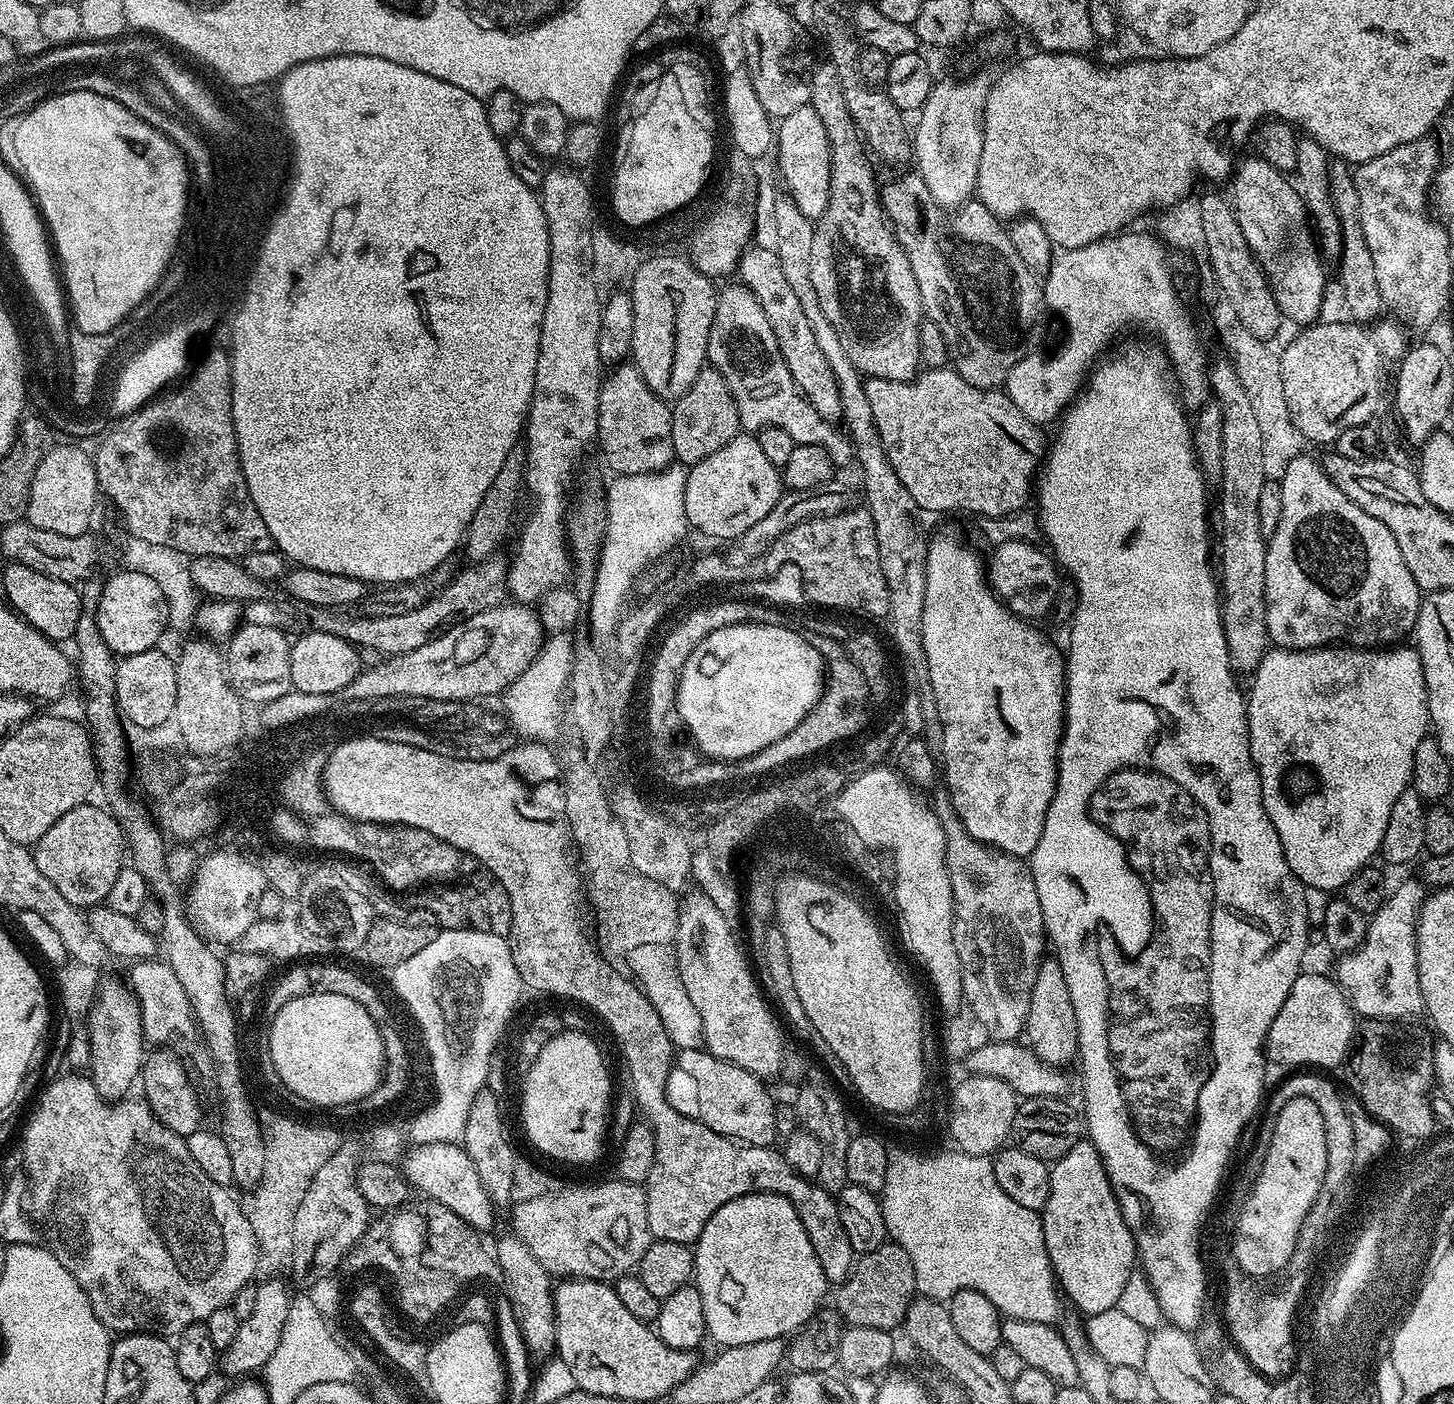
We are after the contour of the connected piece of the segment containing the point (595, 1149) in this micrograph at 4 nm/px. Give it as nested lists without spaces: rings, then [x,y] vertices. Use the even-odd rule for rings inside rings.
[[[561,1030],[542,1046],[540,1061],[534,1062],[532,1076],[526,1077],[524,1117],[526,1131],[532,1132],[532,1148],[568,1164],[598,1159],[604,1148],[611,1100],[612,1080],[599,1046],[584,1032]]]

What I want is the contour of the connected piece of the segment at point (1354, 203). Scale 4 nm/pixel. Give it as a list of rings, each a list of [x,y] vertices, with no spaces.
[[[1336,158],[1329,163],[1328,185],[1331,186],[1332,203],[1336,208],[1342,226],[1343,249],[1340,251],[1338,267],[1340,267],[1340,284],[1344,304],[1351,315],[1349,317],[1355,323],[1367,325],[1381,315],[1383,305],[1375,279],[1372,257],[1368,246],[1366,246],[1362,224],[1360,223],[1358,192],[1355,190],[1353,171],[1347,161]]]

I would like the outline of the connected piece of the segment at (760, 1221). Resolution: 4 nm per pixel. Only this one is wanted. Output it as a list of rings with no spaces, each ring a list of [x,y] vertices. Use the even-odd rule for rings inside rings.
[[[751,1192],[749,1196],[726,1202],[706,1222],[694,1245],[694,1255],[694,1287],[702,1294],[707,1335],[726,1348],[795,1333],[825,1303],[824,1291],[830,1288],[818,1263],[818,1254],[814,1254],[814,1246],[802,1226],[802,1218],[798,1218],[798,1210],[777,1192]]]

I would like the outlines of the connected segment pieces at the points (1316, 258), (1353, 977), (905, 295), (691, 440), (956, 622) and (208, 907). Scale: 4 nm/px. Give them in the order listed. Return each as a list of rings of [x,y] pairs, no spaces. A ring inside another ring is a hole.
[[[1255,154],[1249,156],[1249,160],[1239,161],[1230,180],[1232,211],[1236,213],[1238,226],[1242,226],[1246,246],[1250,246],[1253,256],[1260,261],[1268,277],[1268,283],[1272,286],[1272,297],[1278,302],[1281,317],[1285,321],[1293,320],[1294,323],[1300,324],[1296,326],[1307,326],[1321,319],[1320,311],[1324,308],[1325,265],[1313,237],[1311,240],[1307,230],[1304,229],[1304,220],[1306,224],[1304,199],[1296,192],[1295,183],[1285,173],[1279,172],[1277,168],[1270,166],[1270,162],[1261,160]]]
[[[1419,879],[1404,880],[1391,889],[1383,906],[1369,919],[1366,938],[1352,952],[1339,957],[1334,979],[1341,992],[1348,998],[1357,1017],[1370,1020],[1404,1018],[1411,1012],[1425,1011],[1422,986],[1418,982],[1418,954],[1416,953],[1416,917],[1426,899],[1426,888]]]
[[[817,63],[810,73],[810,83],[810,107],[816,111],[818,118],[822,118],[822,126],[826,126],[832,147],[830,202],[826,202],[826,210],[815,221],[810,242],[810,278],[818,293],[822,314],[826,314],[826,322],[834,326],[834,334],[838,334],[838,342],[842,342],[846,358],[850,358],[861,376],[873,380],[914,380],[921,367],[918,350],[920,322],[926,316],[918,294],[918,284],[914,282],[914,272],[910,270],[910,262],[896,241],[892,226],[880,206],[878,183],[876,184],[876,176],[872,173],[872,164],[868,161],[870,156],[854,118],[847,109],[838,74],[830,63]]]
[[[711,366],[704,367],[698,378],[694,378],[690,390],[686,390],[686,394],[671,405],[671,409],[674,457],[677,461],[681,460],[684,466],[710,458],[714,450],[722,450],[722,446],[726,446],[726,442],[733,440],[741,431],[734,394],[730,394],[730,386],[726,386],[720,371]]]
[[[940,532],[935,537],[934,535],[928,541],[928,550],[924,554],[924,573],[926,574],[926,598],[924,599],[924,605],[922,606],[922,626],[920,627],[920,638],[918,641],[919,647],[922,649],[922,655],[926,658],[928,663],[926,669],[927,687],[934,690],[934,698],[936,699],[936,705],[938,706],[938,714],[940,715],[940,721],[944,727],[944,758],[942,761],[942,780],[945,780],[946,791],[948,797],[952,800],[952,807],[956,810],[956,817],[962,822],[962,826],[968,831],[968,836],[974,838],[980,844],[989,844],[991,848],[996,848],[1000,852],[1005,852],[1011,856],[1018,856],[1021,858],[1031,857],[1034,846],[1038,846],[1038,838],[1042,838],[1042,826],[1044,825],[1044,815],[1046,810],[1050,806],[1050,802],[1054,798],[1056,793],[1056,758],[1060,754],[1060,738],[1064,734],[1064,697],[1066,695],[1066,656],[1063,651],[1060,652],[1039,632],[1038,629],[1032,628],[1033,626],[1029,621],[1015,616],[1010,609],[996,596],[996,593],[992,591],[992,587],[988,584],[988,578],[986,575],[986,564],[980,556],[971,548],[968,544],[963,542],[955,536],[952,532]]]
[[[212,852],[205,860],[203,857],[202,862],[197,863],[195,875],[190,880],[191,886],[192,889],[187,889],[186,892],[186,912],[191,923],[202,930],[209,941],[217,940],[220,944],[232,946],[245,932],[253,929],[253,924],[258,919],[256,914],[258,902],[266,889],[264,872],[255,859],[247,860],[236,852]]]

